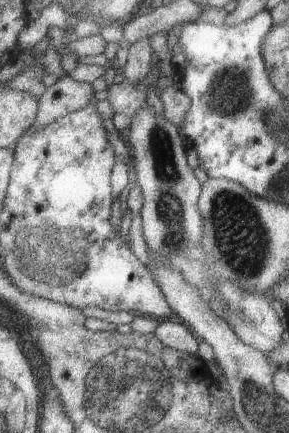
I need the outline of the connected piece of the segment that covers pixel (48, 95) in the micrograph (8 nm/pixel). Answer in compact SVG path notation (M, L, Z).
M65 74L64 78L47 87L39 97L38 112L31 126L32 130L36 132L71 112L86 108L94 92L90 83L77 82Z

